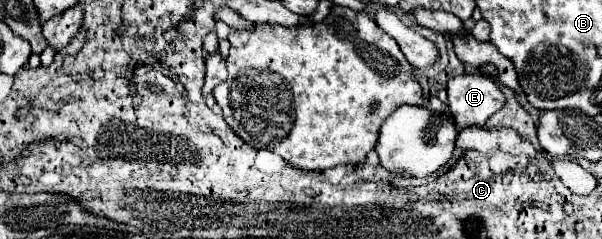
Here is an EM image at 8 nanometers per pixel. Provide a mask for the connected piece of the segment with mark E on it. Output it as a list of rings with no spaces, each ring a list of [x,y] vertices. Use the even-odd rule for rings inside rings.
[[[462,73],[448,79],[448,107],[458,127],[484,125],[504,105],[504,93],[486,73]]]

